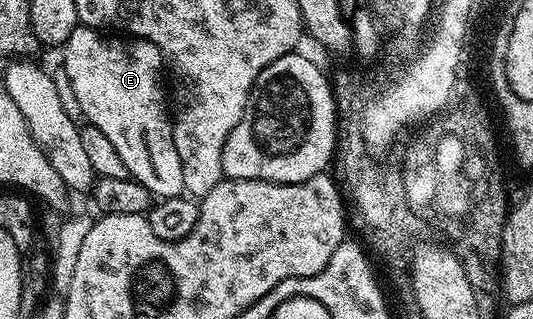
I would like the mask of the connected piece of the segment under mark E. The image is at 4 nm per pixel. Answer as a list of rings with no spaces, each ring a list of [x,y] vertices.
[[[78,25],[71,33],[71,37],[67,37],[63,54],[65,54],[65,75],[69,78],[69,87],[73,90],[73,99],[77,102],[77,107],[86,115],[88,126],[100,129],[108,139],[111,145],[115,145],[115,153],[119,153],[123,165],[127,165],[129,170],[129,178],[139,181],[147,190],[158,200],[174,199],[177,195],[185,195],[185,186],[183,185],[183,164],[179,161],[179,153],[175,150],[175,141],[173,140],[173,120],[171,118],[170,108],[167,106],[167,87],[161,84],[161,75],[163,79],[163,60],[159,49],[146,39],[136,37],[117,37],[121,39],[108,39],[108,34],[102,33],[100,30]]]

